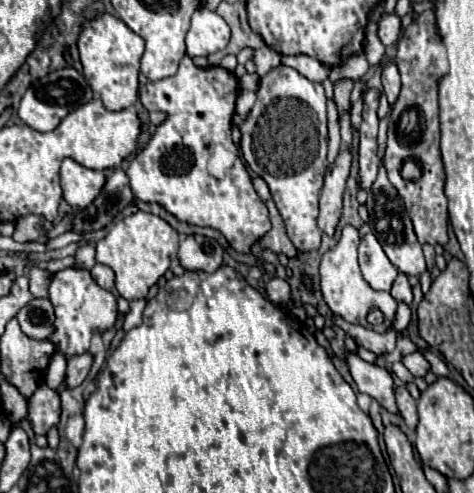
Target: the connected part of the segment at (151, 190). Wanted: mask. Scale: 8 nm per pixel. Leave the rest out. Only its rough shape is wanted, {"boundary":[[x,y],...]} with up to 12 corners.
{"boundary":[[182,58],[140,86],[164,110],[128,166],[140,202],[218,230],[270,230],[232,142],[238,80]]}

